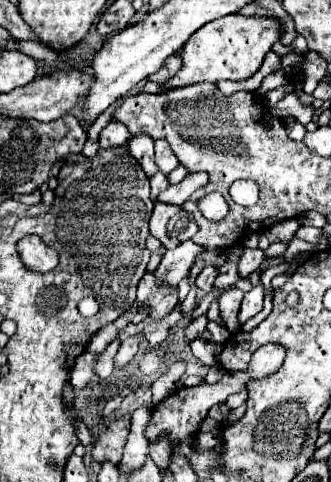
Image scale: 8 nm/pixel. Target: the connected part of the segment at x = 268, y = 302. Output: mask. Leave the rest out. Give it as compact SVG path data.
M272 293L265 294L263 309L242 325L243 332L251 332L252 329L258 326L270 314L273 308L272 296Z

